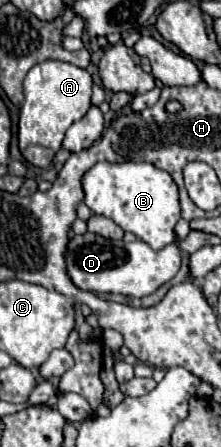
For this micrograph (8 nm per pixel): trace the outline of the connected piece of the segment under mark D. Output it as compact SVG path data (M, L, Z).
M95 233L73 235L65 251L67 273L75 287L91 293L121 293L127 297L145 297L151 295L157 287L167 283L181 265L181 253L175 243L165 245L163 249L151 249L145 241L135 239L131 243L105 239Z

